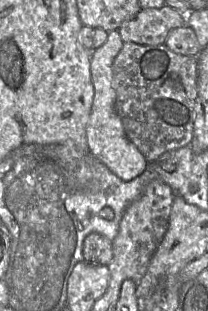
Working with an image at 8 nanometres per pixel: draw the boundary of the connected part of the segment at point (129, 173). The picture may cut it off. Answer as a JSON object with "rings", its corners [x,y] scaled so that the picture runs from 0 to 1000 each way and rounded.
{"rings":[[[538,96],[519,103],[519,122],[486,151],[438,161],[433,232],[452,277],[452,315],[413,434],[428,489],[500,524],[582,579],[630,582],[692,556],[712,518],[606,437],[587,389],[558,360],[543,199],[591,141],[572,103]]]}

